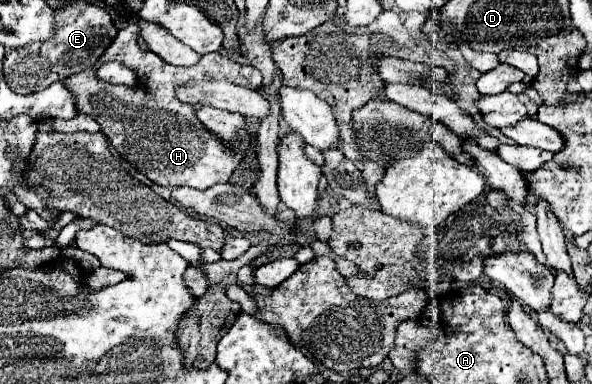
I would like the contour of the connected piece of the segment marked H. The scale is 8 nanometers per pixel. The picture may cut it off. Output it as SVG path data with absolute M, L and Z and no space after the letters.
M130 21L124 29L120 29L114 37L114 41L110 43L110 47L106 49L106 53L102 53L98 63L106 63L106 61L120 61L124 65L128 65L130 69L134 69L138 73L138 87L136 89L126 89L120 85L108 85L96 79L96 69L84 69L82 73L70 75L64 79L64 85L68 91L72 91L74 97L74 105L78 113L86 113L92 119L98 121L100 131L108 137L108 141L116 147L116 151L128 161L132 163L138 171L142 171L150 181L186 181L186 187L194 187L194 189L208 189L216 183L226 183L230 179L230 175L234 173L234 169L238 167L238 161L242 159L242 151L246 149L246 145L242 147L242 141L248 141L246 133L238 133L238 147L236 149L228 149L220 139L216 139L210 131L204 129L204 125L196 119L194 115L194 107L192 105L182 105L176 95L174 95L174 87L194 81L194 79L226 79L230 83L235 83L243 87L257 90L262 83L262 73L258 73L258 69L254 69L252 65L240 65L236 61L232 61L228 55L220 55L220 53L210 53L210 55L202 55L200 61L192 67L174 67L168 65L166 61L162 61L156 53L150 51L142 51L138 47L138 25L136 21Z

